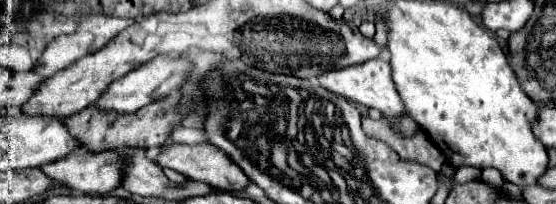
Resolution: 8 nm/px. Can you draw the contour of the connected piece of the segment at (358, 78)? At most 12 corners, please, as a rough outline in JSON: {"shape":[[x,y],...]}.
{"shape":[[383,59],[323,73],[319,83],[385,117],[405,113]]}

